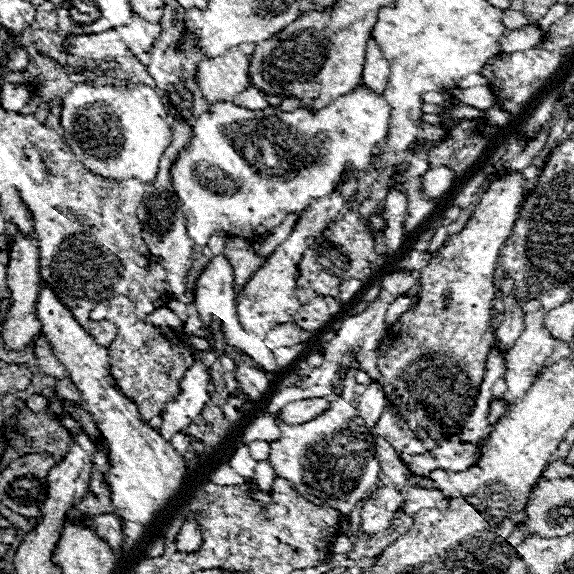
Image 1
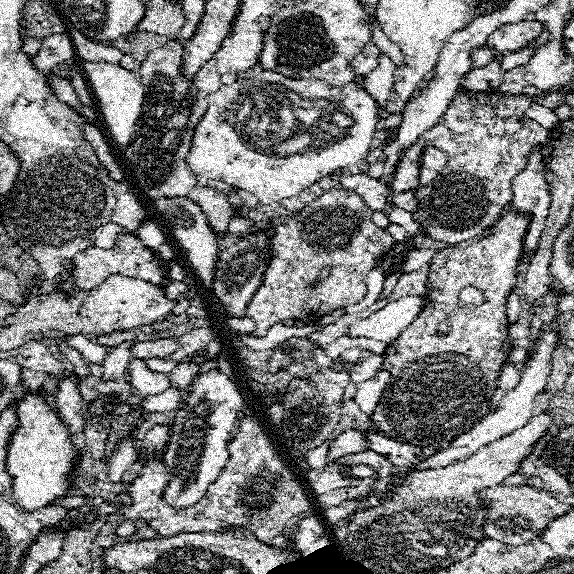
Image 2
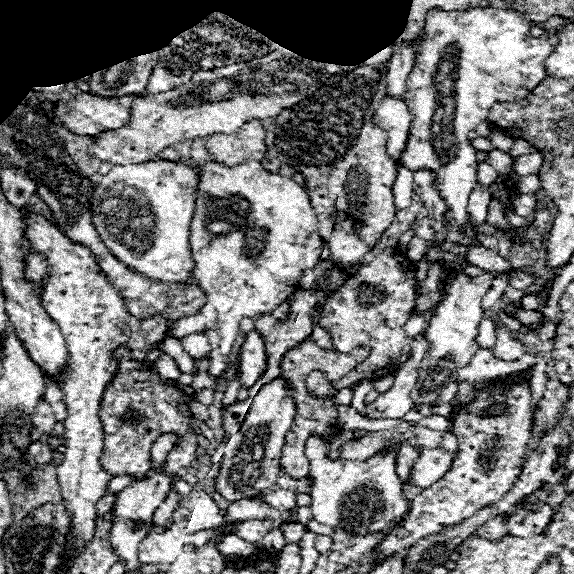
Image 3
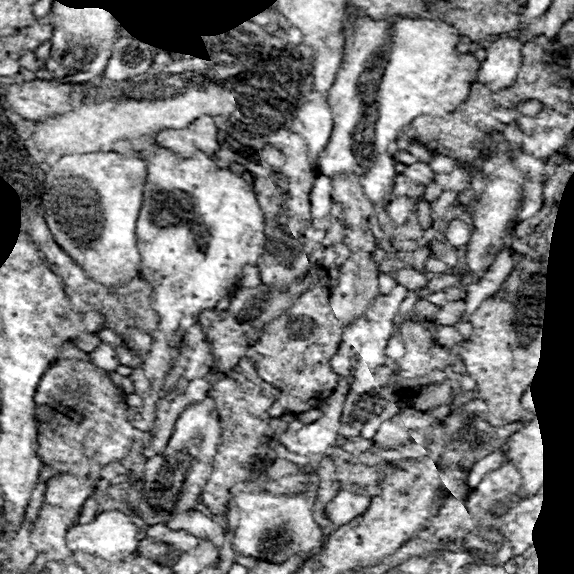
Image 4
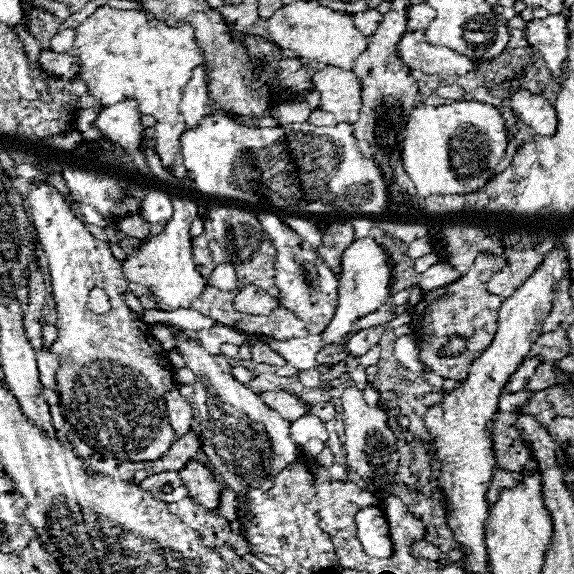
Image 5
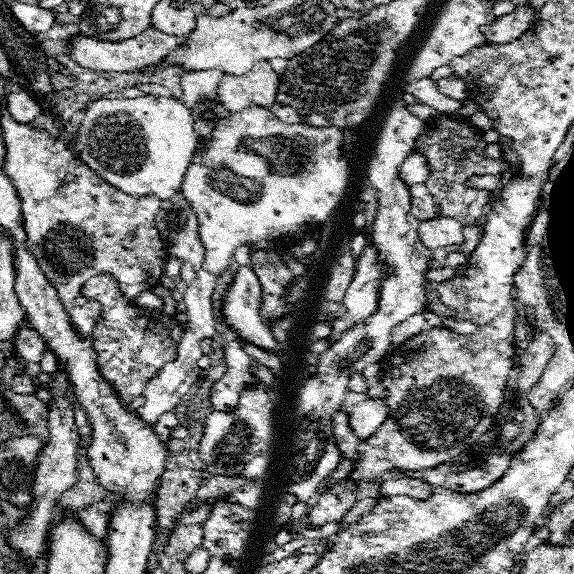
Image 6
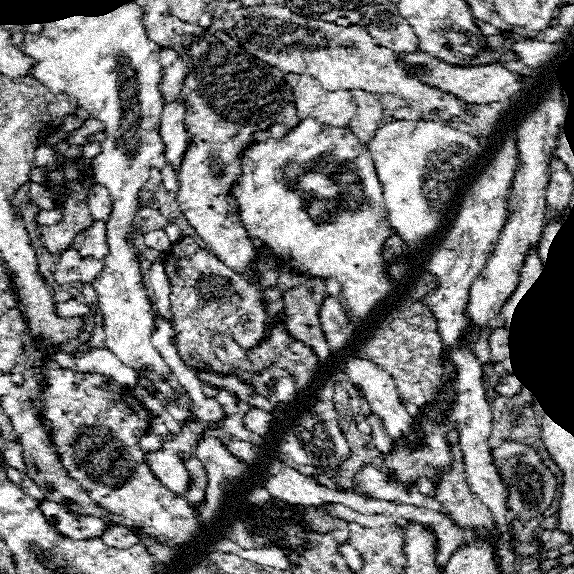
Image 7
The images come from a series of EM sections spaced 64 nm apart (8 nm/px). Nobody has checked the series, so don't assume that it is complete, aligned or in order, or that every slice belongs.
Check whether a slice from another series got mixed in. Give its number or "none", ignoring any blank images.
none

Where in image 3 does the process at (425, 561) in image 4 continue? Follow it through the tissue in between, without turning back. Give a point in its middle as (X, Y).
(497, 529)

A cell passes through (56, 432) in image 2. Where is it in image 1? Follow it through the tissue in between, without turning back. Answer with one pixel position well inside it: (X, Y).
(93, 572)

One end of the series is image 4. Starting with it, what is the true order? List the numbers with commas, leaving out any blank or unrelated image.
4, 3, 7, 6, 1, 5, 2

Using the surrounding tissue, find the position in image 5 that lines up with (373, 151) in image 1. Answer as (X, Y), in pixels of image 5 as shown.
(195, 175)

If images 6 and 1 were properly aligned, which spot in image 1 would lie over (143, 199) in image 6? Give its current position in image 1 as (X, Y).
(128, 193)

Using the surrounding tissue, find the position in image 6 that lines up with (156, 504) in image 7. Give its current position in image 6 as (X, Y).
(385, 454)

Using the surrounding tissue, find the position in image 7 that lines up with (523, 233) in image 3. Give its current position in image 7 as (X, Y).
(51, 228)

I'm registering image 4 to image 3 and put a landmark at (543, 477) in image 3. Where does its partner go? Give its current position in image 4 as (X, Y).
(461, 518)

